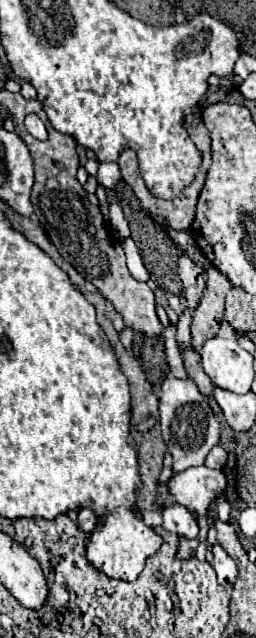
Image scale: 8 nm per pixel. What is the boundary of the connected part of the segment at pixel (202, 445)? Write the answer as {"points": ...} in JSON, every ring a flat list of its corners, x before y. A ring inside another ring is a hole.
{"points":[[167,376,161,386,159,412,161,412,163,440,173,456,173,474,179,474,191,466,201,466,209,450,219,442,219,422,215,420,207,404,207,396,199,392,199,388,191,378,179,380]]}

